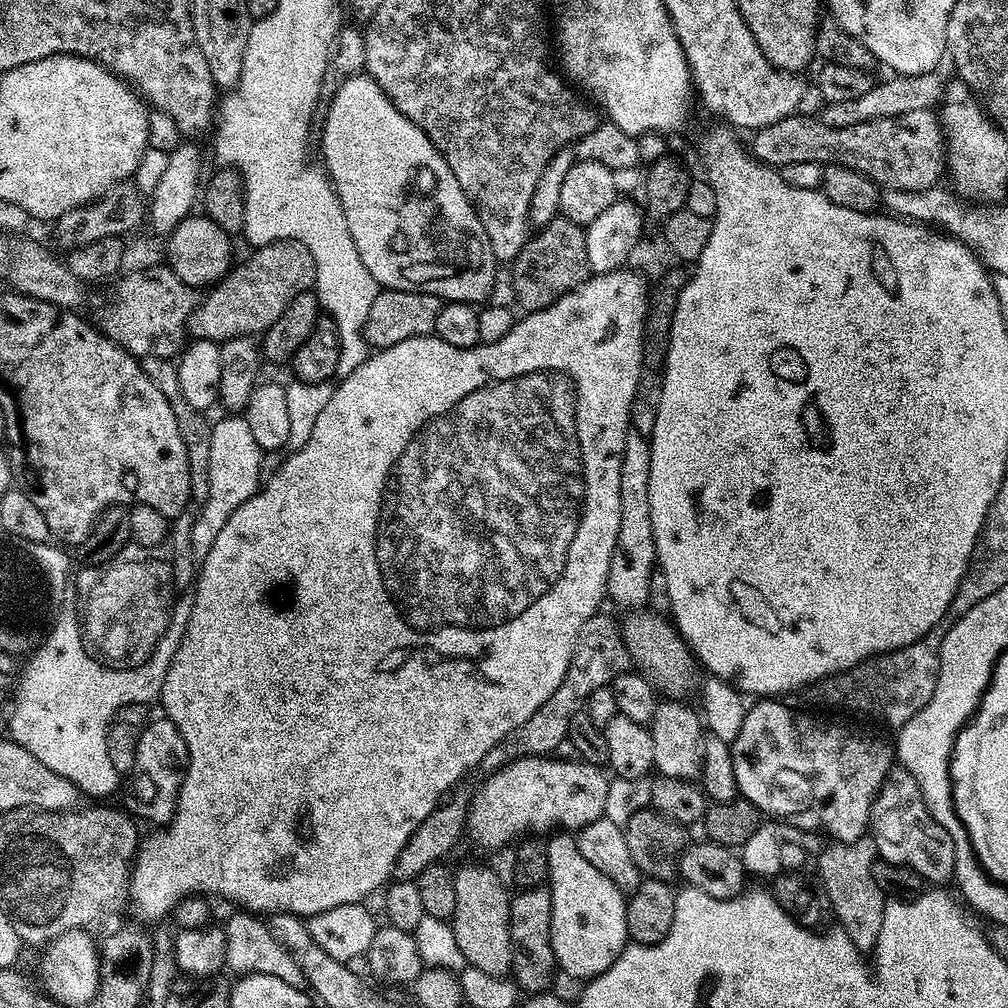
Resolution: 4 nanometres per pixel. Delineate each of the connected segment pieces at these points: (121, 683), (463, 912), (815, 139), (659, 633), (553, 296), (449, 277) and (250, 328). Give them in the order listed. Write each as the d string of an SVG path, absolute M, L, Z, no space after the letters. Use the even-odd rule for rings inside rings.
M70 586L64 592L64 601L60 604L60 611L56 613L51 628L48 629L43 644L27 657L22 671L18 676L16 688L16 705L10 713L11 739L17 744L30 750L42 766L50 766L54 774L74 782L85 797L108 796L116 787L121 787L122 776L114 770L110 758L106 754L106 738L108 737L108 723L119 708L127 704L151 705L162 690L162 682L166 678L166 670L170 670L170 662L186 634L186 626L190 622L192 613L192 596L188 594L175 601L172 609L172 619L168 621L168 629L158 638L150 658L136 668L114 668L105 666L89 649L82 635L80 613L76 607L76 589Z
M464 864L454 872L454 914L450 921L458 950L462 950L464 963L469 968L486 970L486 974L508 976L512 970L512 947L510 946L510 891L500 881L500 876L484 864Z
M931 108L926 110L914 110L914 114L902 114L898 118L882 118L871 120L868 124L858 126L826 126L823 122L816 124L807 120L801 114L793 114L774 122L770 126L759 129L750 143L751 155L760 161L761 165L773 164L776 170L790 166L794 162L814 162L821 166L825 164L837 164L846 166L858 174L862 174L867 180L872 180L881 189L887 190L926 190L935 188L941 183L940 175L946 172L946 141L937 113Z
M632 610L622 620L624 645L630 654L635 671L643 676L661 697L683 701L684 696L694 693L701 687L701 665L698 663L684 637L676 631L667 619L663 620L656 612Z
M563 218L550 221L535 234L529 235L524 249L520 251L515 260L511 261L510 268L512 268L512 292L516 295L517 306L524 308L525 313L540 312L543 308L548 308L566 293L575 292L577 286L587 280L590 275L586 262L584 228Z
M367 74L352 76L349 80L344 80L342 86L338 86L338 90L331 93L329 100L332 101L328 104L328 113L324 116L324 129L320 132L320 152L324 155L322 168L337 194L358 255L363 265L366 266L366 270L376 279L379 287L384 290L393 288L403 292L434 294L444 302L456 301L475 305L487 301L488 291L494 284L496 261L490 250L488 235L482 228L482 222L478 218L474 206L470 206L466 194L462 194L462 186L458 186L458 178L454 178L454 170L450 170L450 166L446 166L446 158L442 158L442 154L433 146L430 138L426 138L424 131L414 122L410 122L410 118L406 118L406 114L399 112L394 106L394 102L390 102L390 98Z
M294 240L275 241L266 245L262 250L253 251L253 256L248 256L244 261L237 263L232 271L215 285L207 293L208 296L197 303L188 319L188 336L198 340L214 340L223 342L230 338L239 336L255 337L257 334L263 334L268 328L277 322L281 317L283 310L298 294L309 291L315 285L315 266L314 258L311 257L310 250L302 243Z

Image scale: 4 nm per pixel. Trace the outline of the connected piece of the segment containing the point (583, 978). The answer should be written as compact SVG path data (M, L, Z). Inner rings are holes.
M572 834L547 837L548 846L548 878L547 887L552 890L552 917L550 918L550 938L554 946L556 963L559 971L573 976L579 982L587 982L594 976L600 976L622 954L628 943L628 927L626 926L626 896L620 887L597 867L586 862L579 852L577 837Z

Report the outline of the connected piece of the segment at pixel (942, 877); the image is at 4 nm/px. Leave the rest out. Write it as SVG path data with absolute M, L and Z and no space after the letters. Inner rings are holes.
M893 770L888 773L888 779L872 803L870 835L876 844L879 859L914 870L929 885L944 886L947 880L955 877L954 836L946 834L946 830L934 822L930 810L926 810L922 790L918 790L918 782L914 782L909 772Z

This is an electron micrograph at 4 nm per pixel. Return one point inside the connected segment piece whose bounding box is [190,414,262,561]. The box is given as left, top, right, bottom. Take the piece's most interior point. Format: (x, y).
(234, 473)

